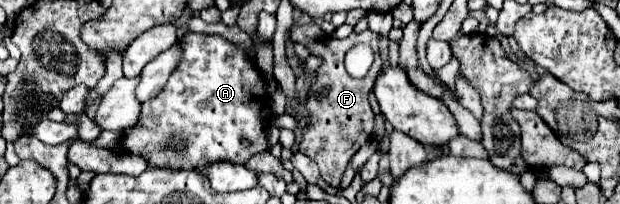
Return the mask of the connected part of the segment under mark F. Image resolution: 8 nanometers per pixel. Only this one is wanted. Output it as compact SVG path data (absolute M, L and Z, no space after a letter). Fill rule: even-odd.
M367 29L363 33L351 33L345 39L323 37L321 41L309 45L309 49L313 55L323 57L323 65L317 69L317 81L313 83L313 87L309 91L307 109L311 115L311 125L303 133L303 139L299 143L299 151L303 155L311 157L319 165L319 171L321 171L321 177L325 183L329 183L331 187L337 187L341 183L341 177L343 177L351 157L373 137L375 115L373 115L373 109L367 101L367 95L369 95L373 81L375 81L375 75L381 67L377 33ZM359 43L365 43L373 49L375 61L365 77L355 79L347 73L343 61L345 61L345 53Z

